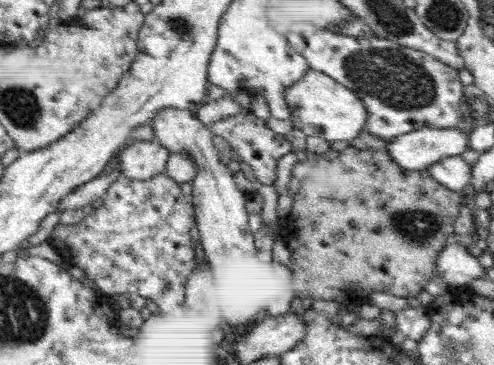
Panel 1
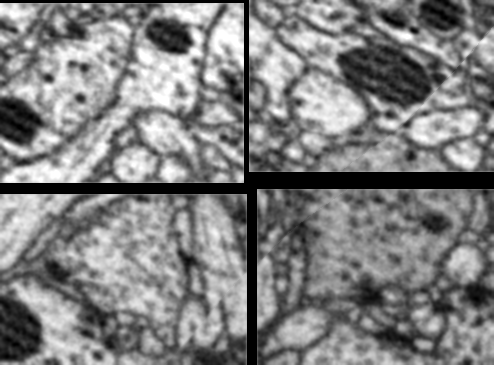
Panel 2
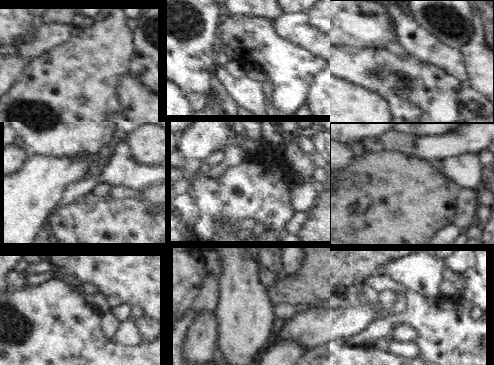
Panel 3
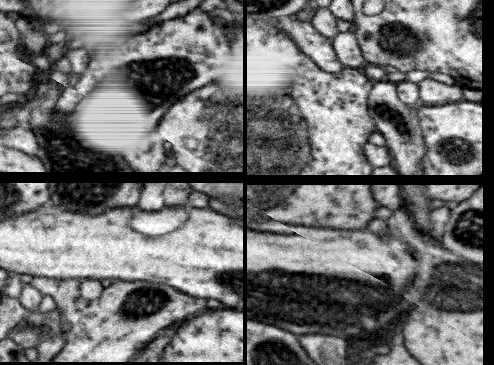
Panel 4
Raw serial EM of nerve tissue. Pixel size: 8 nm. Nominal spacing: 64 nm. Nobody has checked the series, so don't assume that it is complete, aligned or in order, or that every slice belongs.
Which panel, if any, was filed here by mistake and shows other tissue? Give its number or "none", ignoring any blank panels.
4

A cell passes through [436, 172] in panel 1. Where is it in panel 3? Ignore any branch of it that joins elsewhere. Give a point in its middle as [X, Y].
[466, 171]

